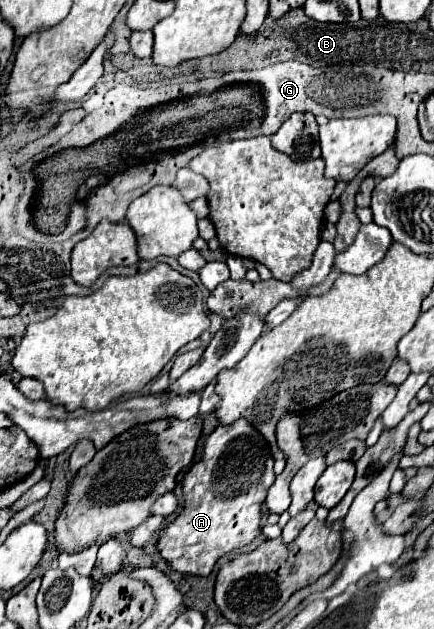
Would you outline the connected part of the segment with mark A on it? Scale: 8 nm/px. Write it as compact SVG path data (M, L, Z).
M237 419L231 425L219 425L203 441L201 457L181 481L185 501L175 521L161 531L157 551L173 571L209 577L223 555L249 545L261 535L263 501L273 481L273 457L263 435L245 419Z

